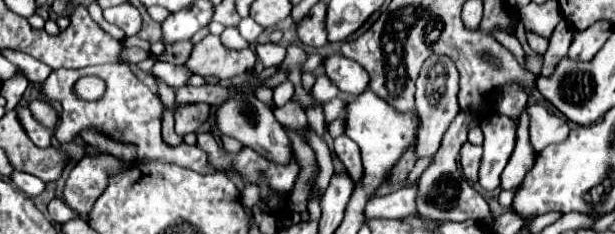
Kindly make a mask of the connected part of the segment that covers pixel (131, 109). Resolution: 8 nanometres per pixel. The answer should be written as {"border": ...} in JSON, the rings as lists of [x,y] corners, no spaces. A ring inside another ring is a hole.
{"border":[[[125,64],[85,66],[81,70],[66,68],[53,70],[49,78],[43,82],[43,94],[47,100],[61,104],[61,130],[57,138],[61,144],[69,144],[75,138],[79,138],[85,126],[97,126],[97,130],[107,130],[113,136],[121,136],[127,144],[137,146],[139,160],[173,162],[173,164],[197,170],[201,174],[213,172],[213,168],[207,166],[205,152],[201,152],[197,146],[179,144],[177,148],[169,148],[167,144],[163,144],[161,140],[161,114],[165,110],[163,102],[143,82],[139,82],[137,76]],[[84,76],[99,76],[107,82],[105,96],[99,102],[83,102],[75,98],[73,86],[79,78]]]}

